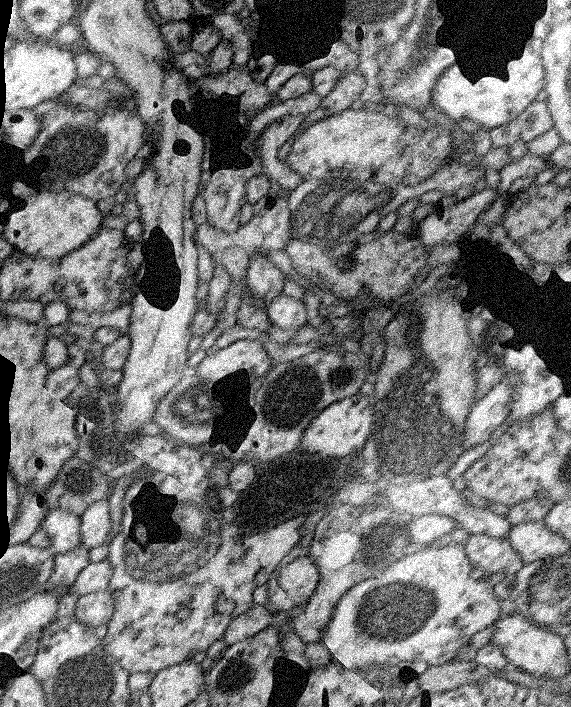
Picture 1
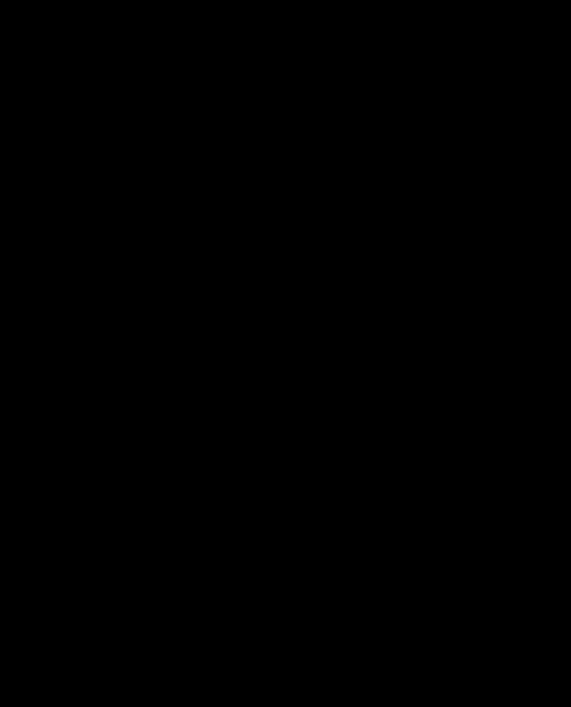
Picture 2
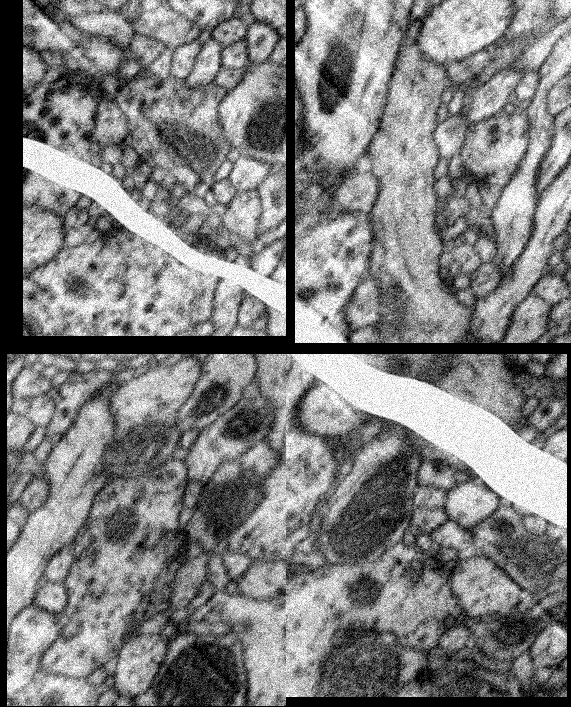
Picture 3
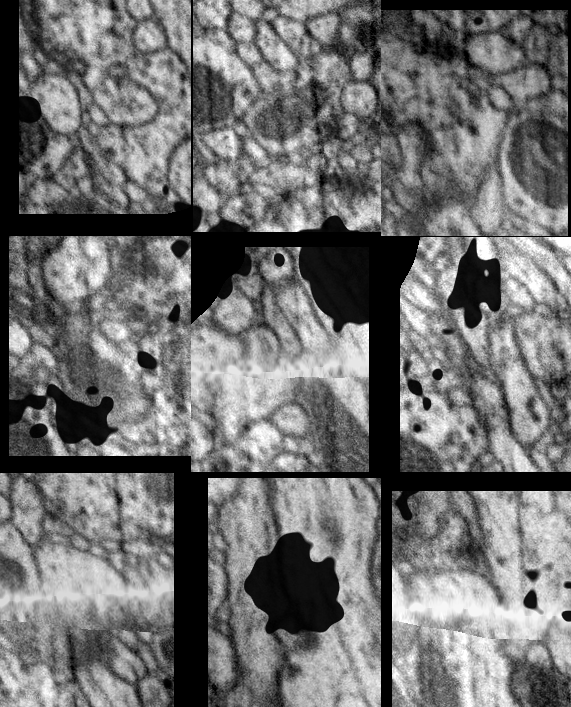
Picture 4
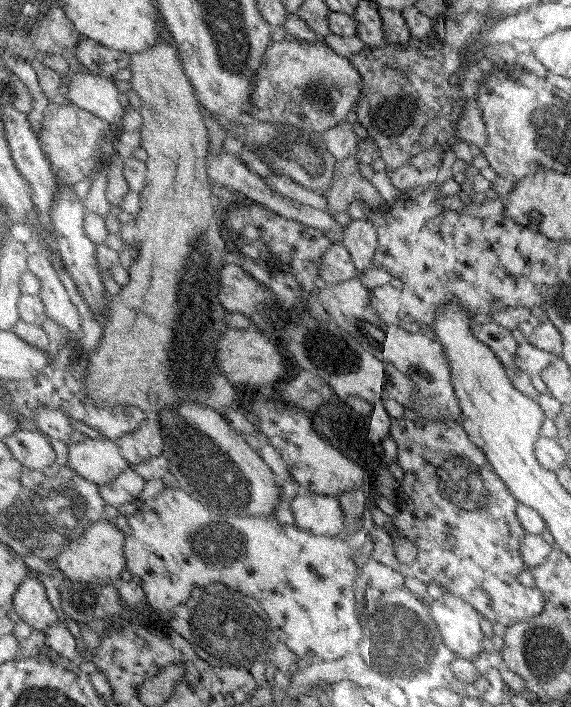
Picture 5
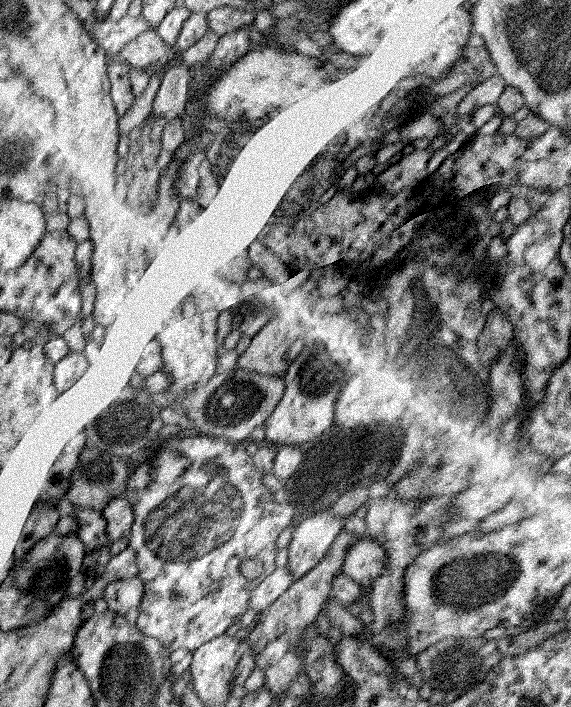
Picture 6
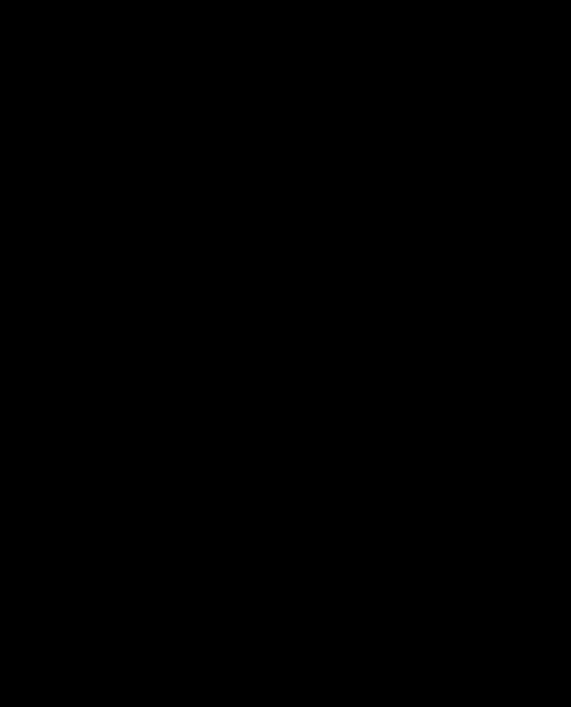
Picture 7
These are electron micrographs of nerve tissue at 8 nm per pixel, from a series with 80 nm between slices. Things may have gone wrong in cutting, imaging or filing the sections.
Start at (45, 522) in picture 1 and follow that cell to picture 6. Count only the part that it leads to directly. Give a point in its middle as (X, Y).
(91, 532)

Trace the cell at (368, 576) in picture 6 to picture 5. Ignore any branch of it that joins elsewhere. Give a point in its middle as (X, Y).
(321, 515)

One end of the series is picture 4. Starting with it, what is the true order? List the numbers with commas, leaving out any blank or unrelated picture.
4, 3, 5, 1, 6

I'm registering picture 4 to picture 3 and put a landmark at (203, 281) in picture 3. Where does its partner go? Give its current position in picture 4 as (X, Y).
(47, 478)

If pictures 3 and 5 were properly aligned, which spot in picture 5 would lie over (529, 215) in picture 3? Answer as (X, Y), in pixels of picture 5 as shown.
(50, 203)

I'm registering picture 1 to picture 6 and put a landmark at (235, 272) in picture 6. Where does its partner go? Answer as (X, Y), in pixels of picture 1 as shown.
(265, 282)

